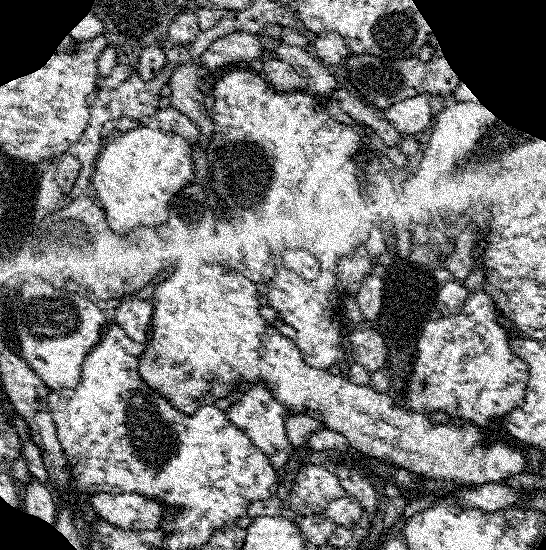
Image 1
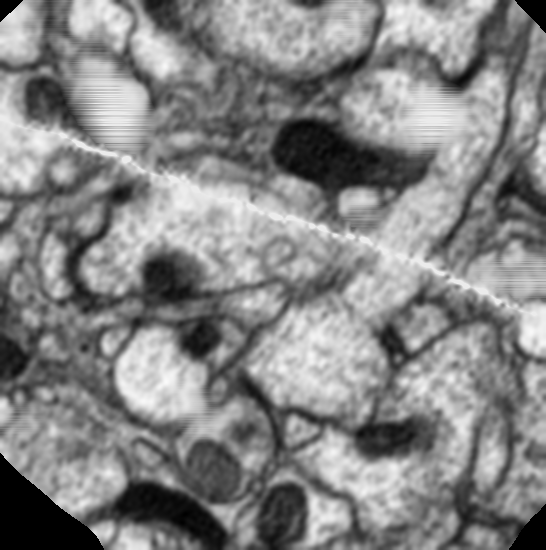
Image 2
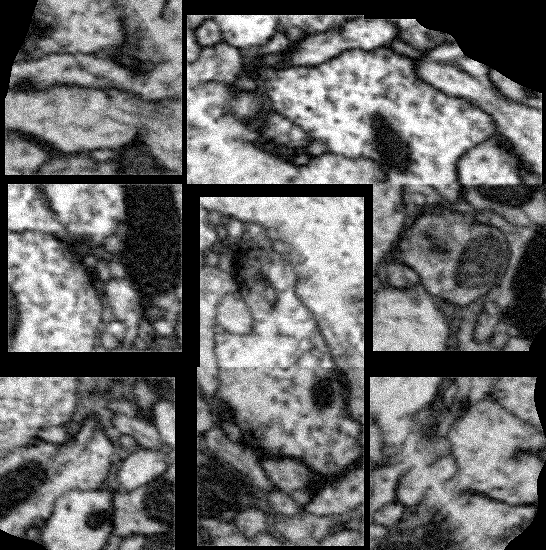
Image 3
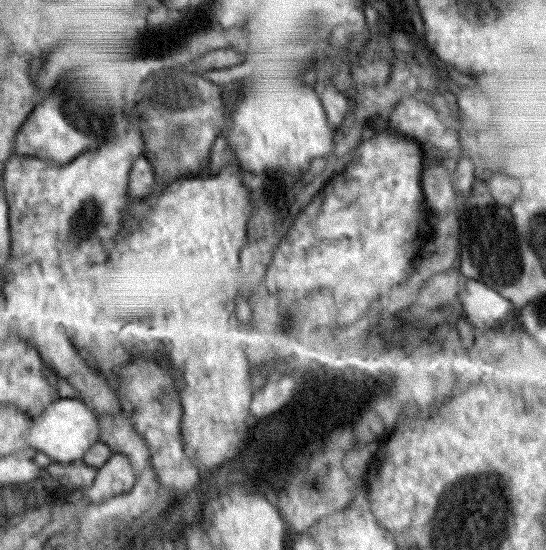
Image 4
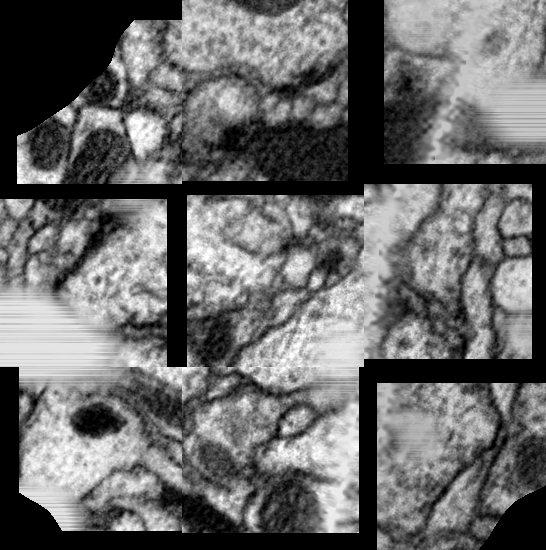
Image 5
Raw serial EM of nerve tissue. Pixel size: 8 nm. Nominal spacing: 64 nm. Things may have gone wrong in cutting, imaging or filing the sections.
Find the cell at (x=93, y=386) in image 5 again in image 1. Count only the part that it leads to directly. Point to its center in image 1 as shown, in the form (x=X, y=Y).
(x=107, y=59)

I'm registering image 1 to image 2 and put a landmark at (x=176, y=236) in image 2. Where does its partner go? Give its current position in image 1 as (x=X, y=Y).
(x=287, y=167)

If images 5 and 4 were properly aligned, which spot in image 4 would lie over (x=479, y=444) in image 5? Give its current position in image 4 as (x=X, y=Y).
(x=13, y=283)

